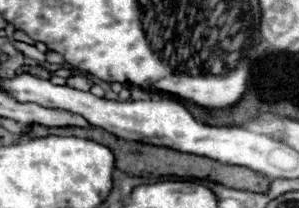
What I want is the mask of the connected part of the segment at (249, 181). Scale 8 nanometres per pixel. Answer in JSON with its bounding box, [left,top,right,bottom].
[21,124,267,192]

